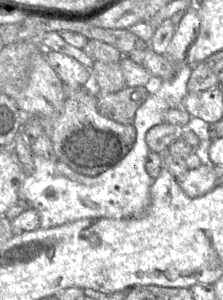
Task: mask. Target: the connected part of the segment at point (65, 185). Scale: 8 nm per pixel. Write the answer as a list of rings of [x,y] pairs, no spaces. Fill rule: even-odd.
[[[159,81],[147,86],[149,96],[138,108],[134,118],[136,139],[128,154],[112,168],[96,175],[86,176],[72,170],[58,159],[50,160],[34,155],[34,171],[25,176],[19,188],[20,198],[27,200],[40,217],[40,228],[49,229],[84,218],[124,219],[141,216],[150,204],[150,189],[154,181],[146,172],[145,159],[149,153],[147,132],[164,122],[169,100],[160,90]]]

